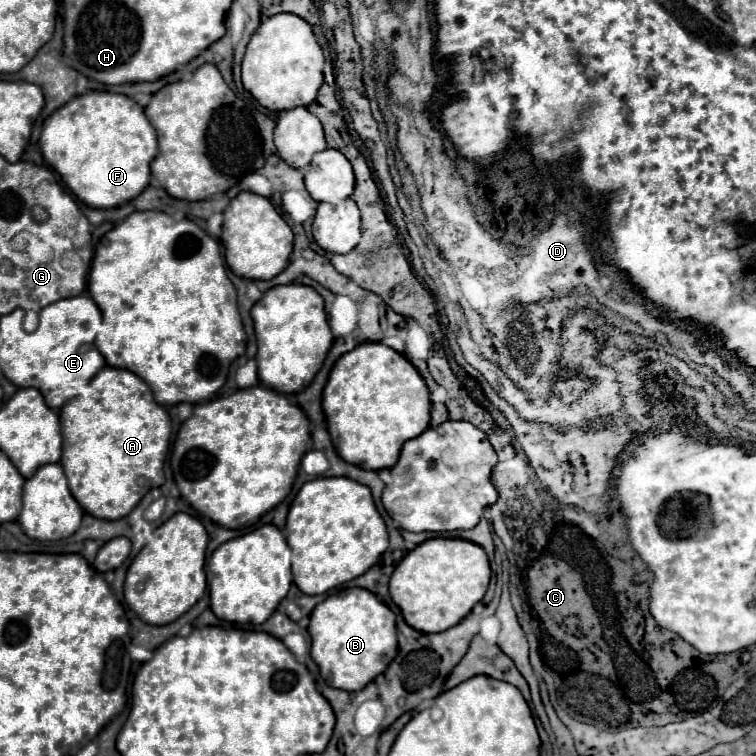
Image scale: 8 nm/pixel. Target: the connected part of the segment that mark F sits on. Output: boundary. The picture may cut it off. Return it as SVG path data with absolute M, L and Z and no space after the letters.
M89 92L61 106L43 124L39 138L41 154L61 176L65 186L91 208L115 208L139 196L149 184L149 164L157 156L157 134L143 114L143 108L129 96L109 92Z

